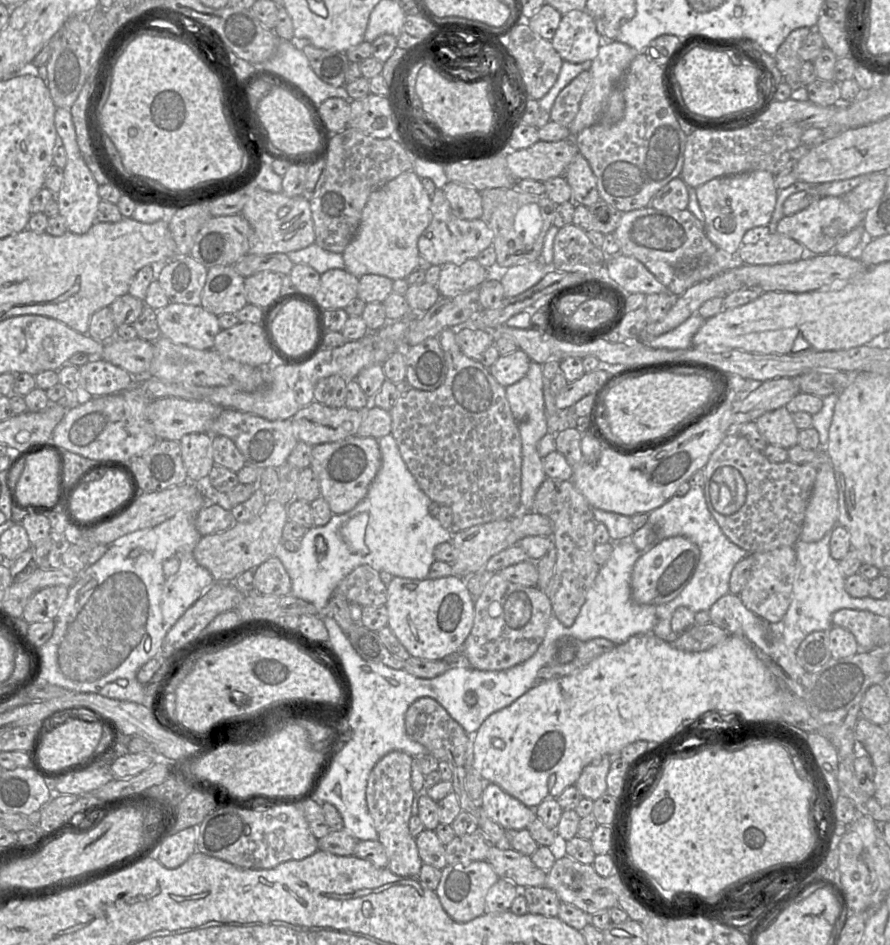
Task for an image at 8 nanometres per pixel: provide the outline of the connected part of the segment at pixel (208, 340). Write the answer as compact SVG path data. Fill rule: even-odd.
M169 303L157 311L157 324L161 337L165 337L176 344L183 344L198 350L214 350L217 334L221 331L218 316L200 306L180 303Z

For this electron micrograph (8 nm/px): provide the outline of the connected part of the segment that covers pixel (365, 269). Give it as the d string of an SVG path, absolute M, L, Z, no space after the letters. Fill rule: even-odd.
M414 170L401 173L368 198L359 228L342 253L345 269L356 277L366 274L406 279L418 268L418 240L432 220L431 196Z

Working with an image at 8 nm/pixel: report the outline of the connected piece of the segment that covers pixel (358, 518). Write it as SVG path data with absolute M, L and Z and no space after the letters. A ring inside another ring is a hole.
M391 434L383 436L378 439L378 445L381 466L365 498L351 511L341 515L333 514L326 525L308 529L302 537L299 550L286 550L283 539L275 550L275 557L282 562L290 576L291 595L313 604L319 611L327 606L339 583L361 565L371 566L378 572L388 572L394 577L415 580L428 578L430 567L435 561L434 549L441 543L451 542L453 537L450 530L444 529L440 522L430 515L429 505L432 501L407 468L394 437Z

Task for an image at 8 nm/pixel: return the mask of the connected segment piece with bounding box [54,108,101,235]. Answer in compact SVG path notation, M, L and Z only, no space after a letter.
M57 108L54 121L59 143L63 145L67 155L63 183L60 191L55 195L55 199L59 206L59 214L66 220L67 231L73 234L83 235L96 222L96 213L101 201L98 194L99 185L81 155L70 109Z

